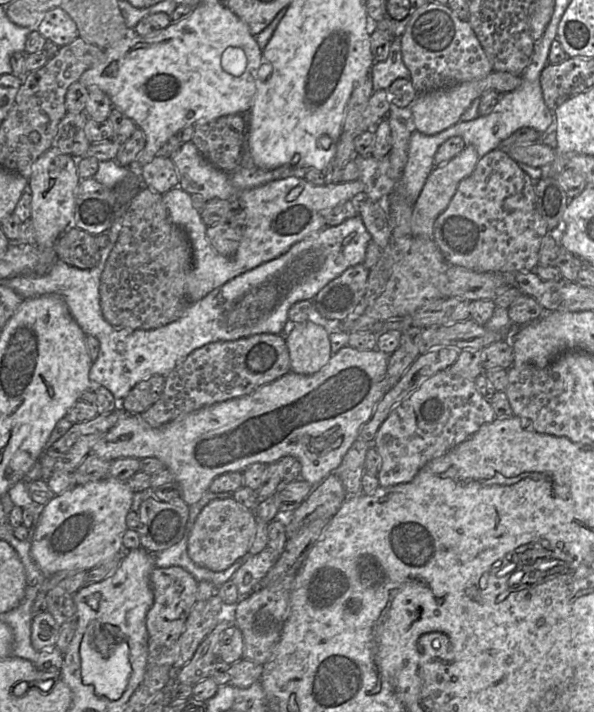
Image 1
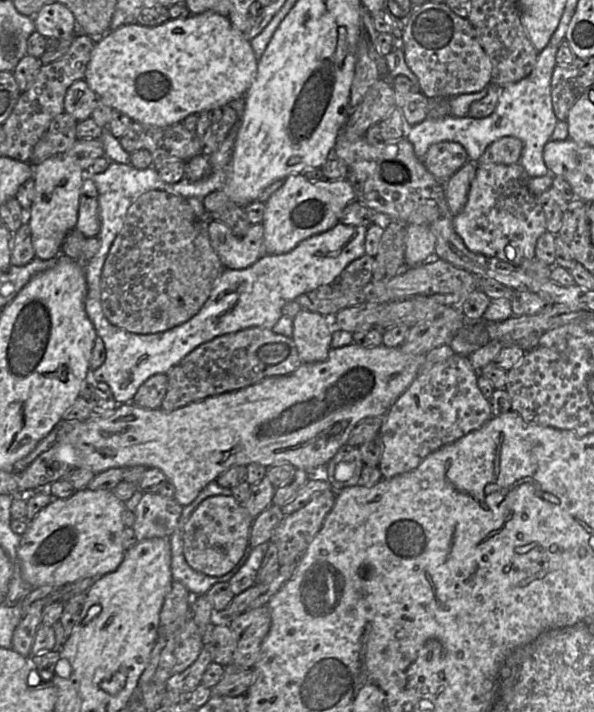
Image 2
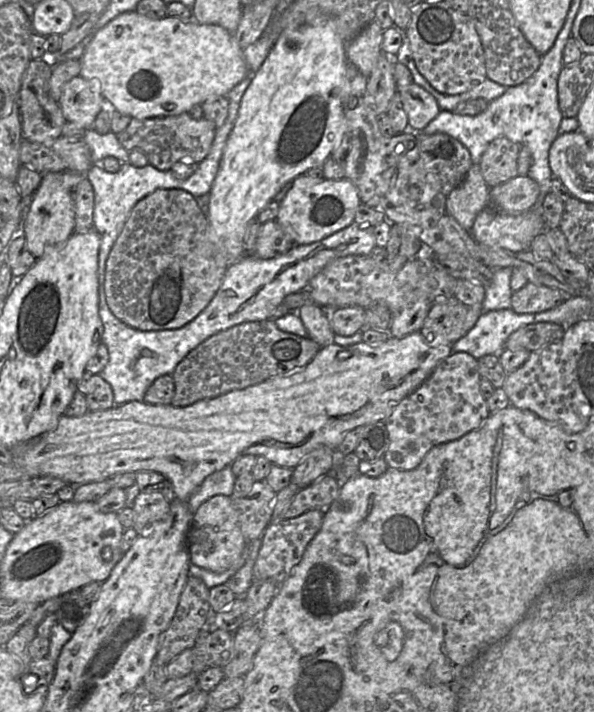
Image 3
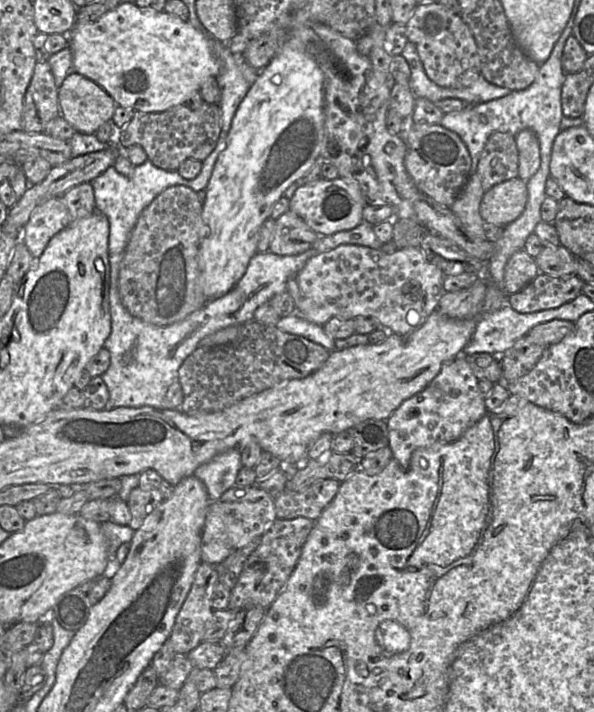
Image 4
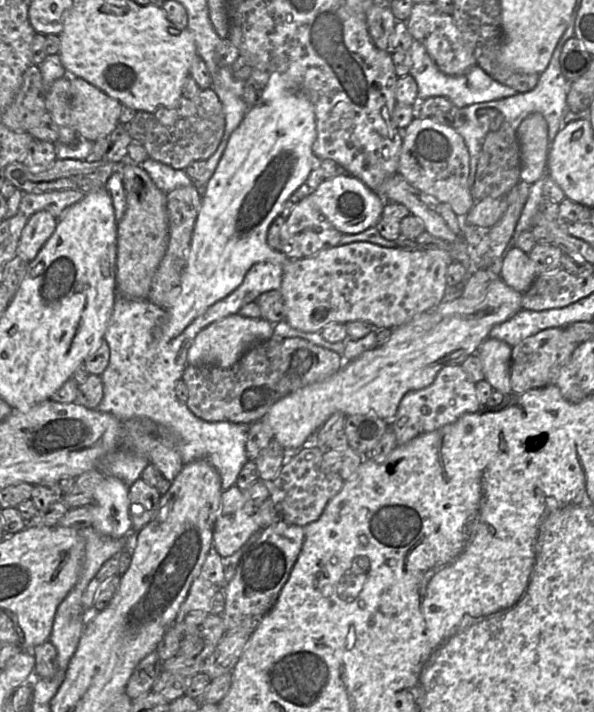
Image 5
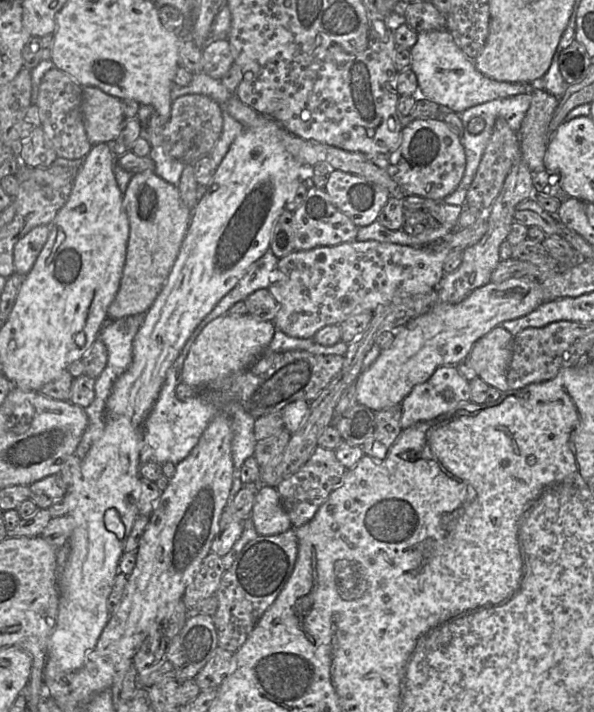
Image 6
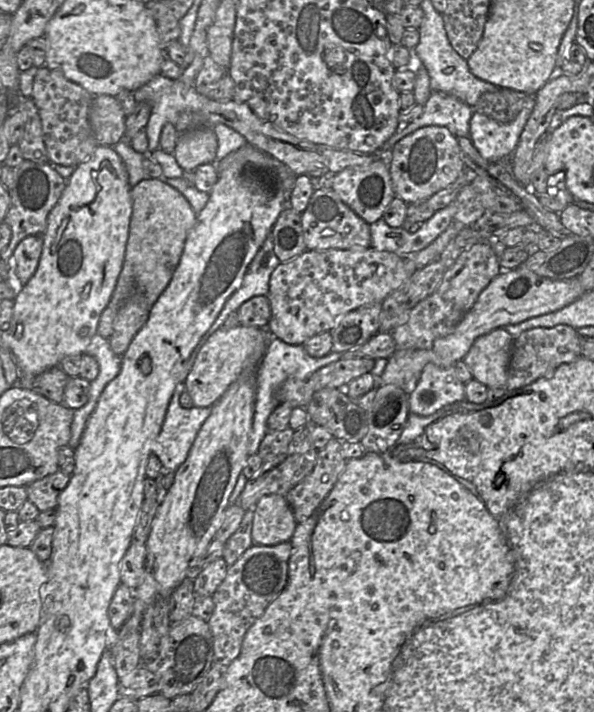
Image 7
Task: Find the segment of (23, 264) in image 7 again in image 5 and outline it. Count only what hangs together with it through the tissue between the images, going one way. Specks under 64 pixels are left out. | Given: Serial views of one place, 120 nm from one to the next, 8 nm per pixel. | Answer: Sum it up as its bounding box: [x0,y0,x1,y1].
[17,211,58,262]

